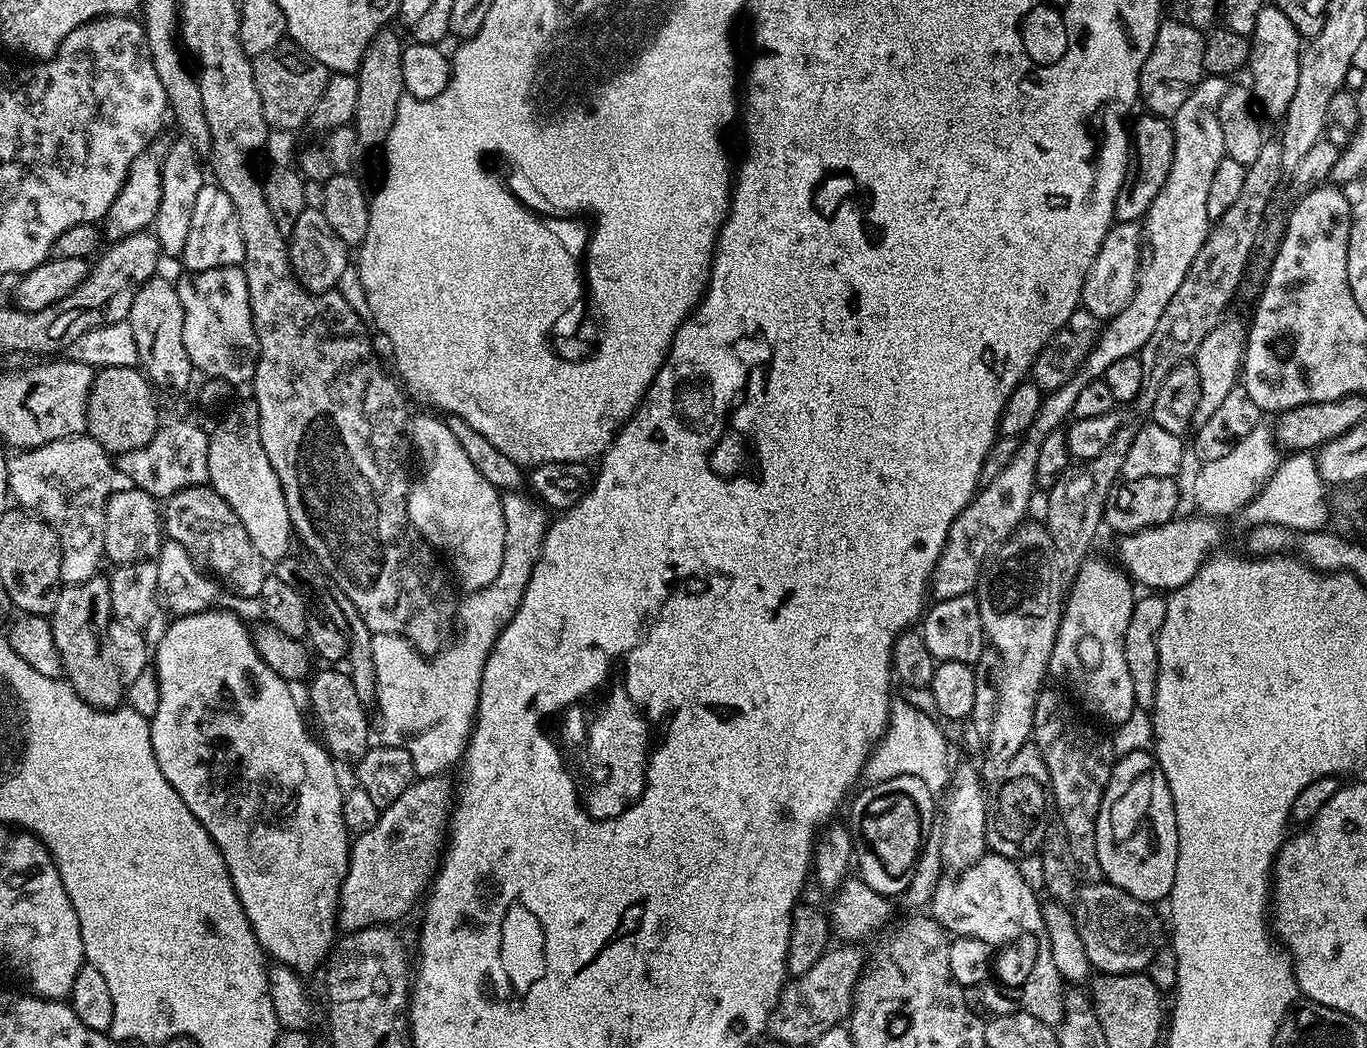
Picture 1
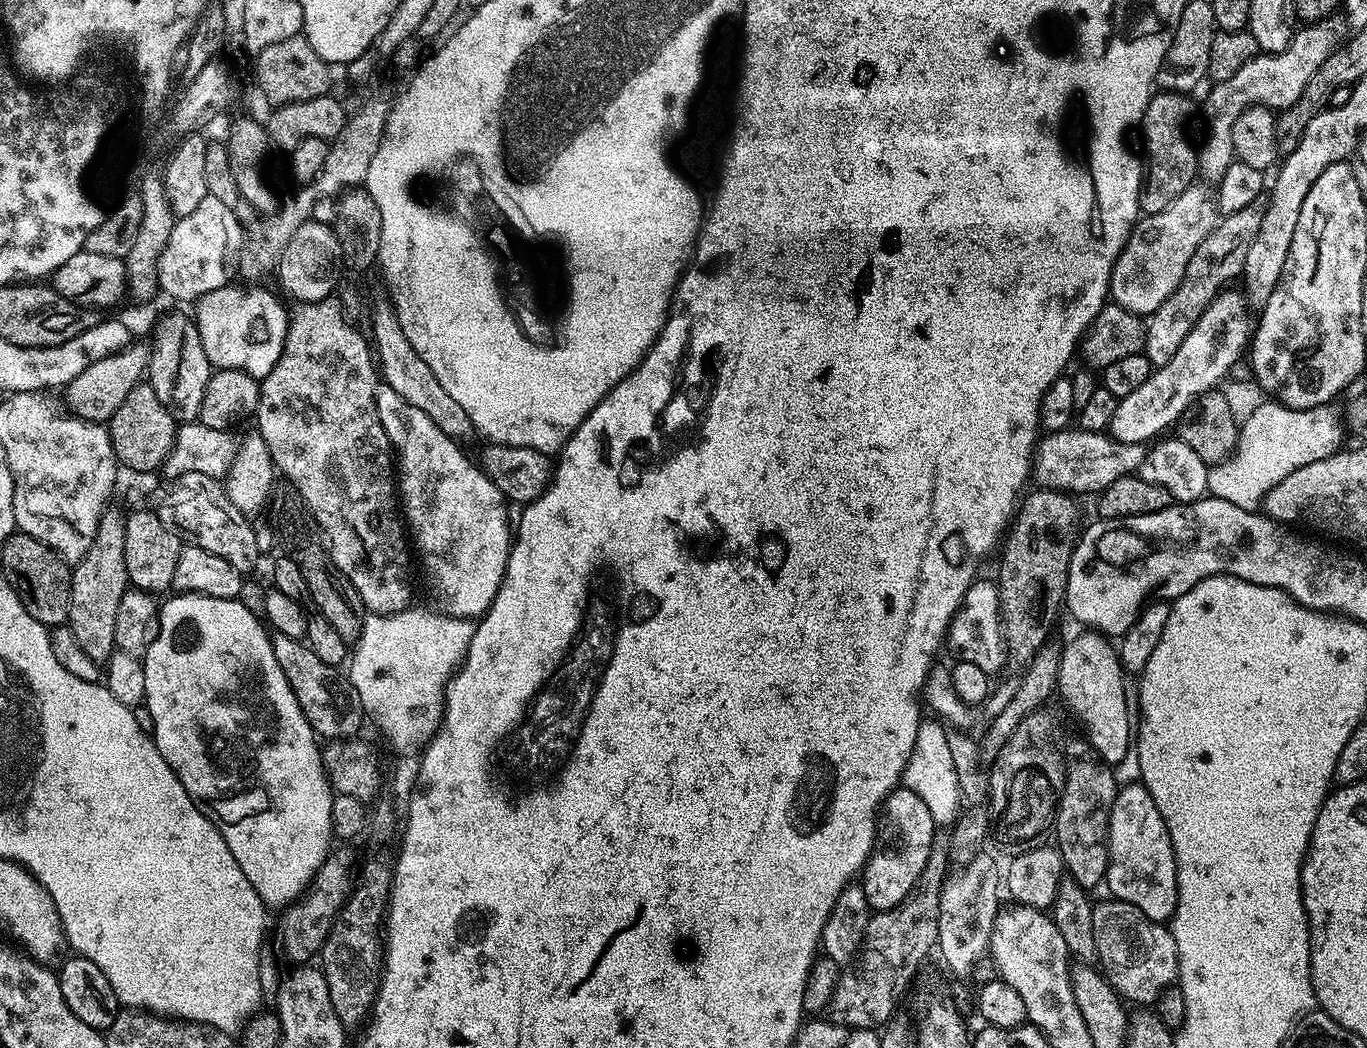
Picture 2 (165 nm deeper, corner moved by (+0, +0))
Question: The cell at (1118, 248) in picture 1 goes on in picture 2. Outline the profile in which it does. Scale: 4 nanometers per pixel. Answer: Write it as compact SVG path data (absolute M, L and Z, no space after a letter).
M1193 182L1174 202L1170 202L1166 209L1147 213L1137 219L1131 234L1128 236L1127 244L1120 251L1114 270L1111 271L1109 297L1113 303L1122 306L1123 309L1130 310L1131 313L1136 315L1149 316L1173 294L1173 290L1178 287L1184 270L1186 270L1186 264L1194 255L1194 251L1220 220L1215 189L1210 184L1208 186L1200 183Z

